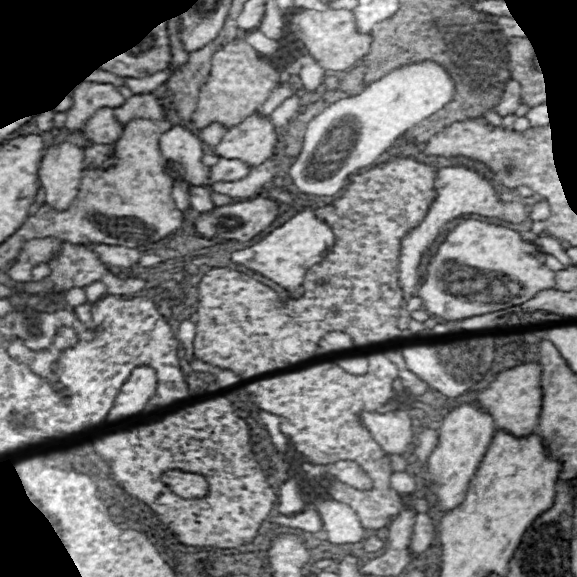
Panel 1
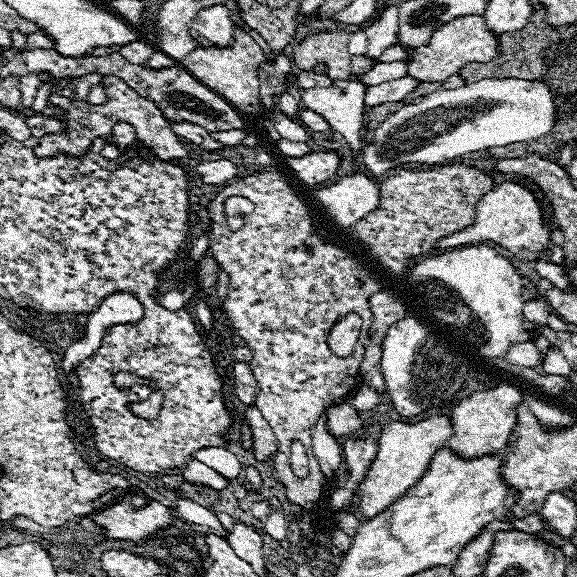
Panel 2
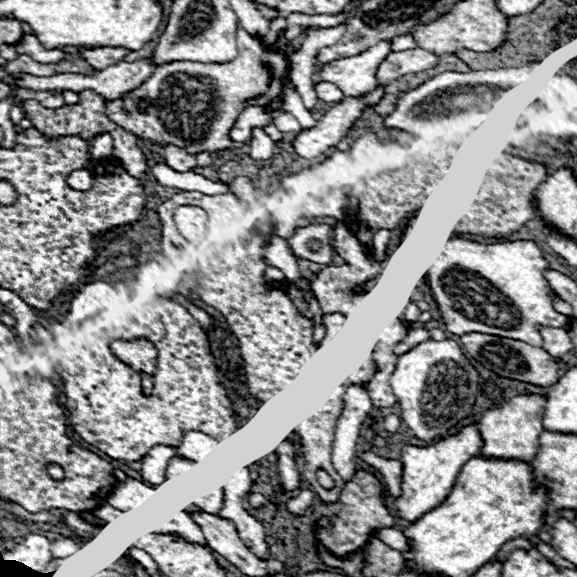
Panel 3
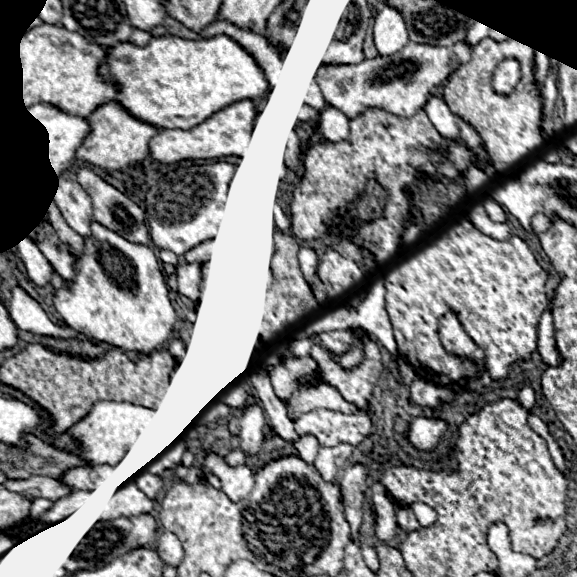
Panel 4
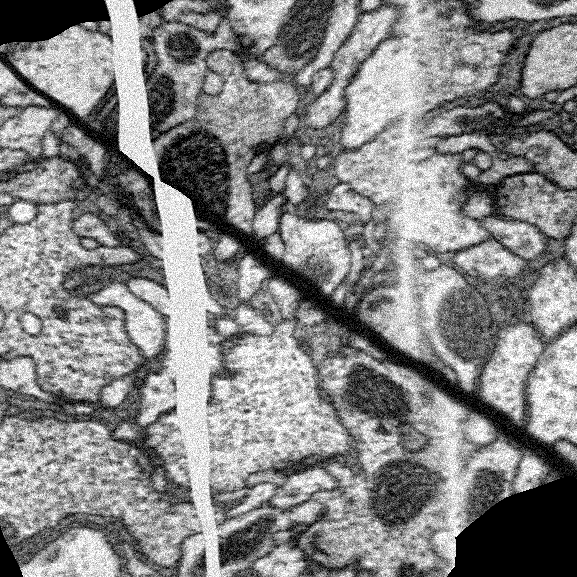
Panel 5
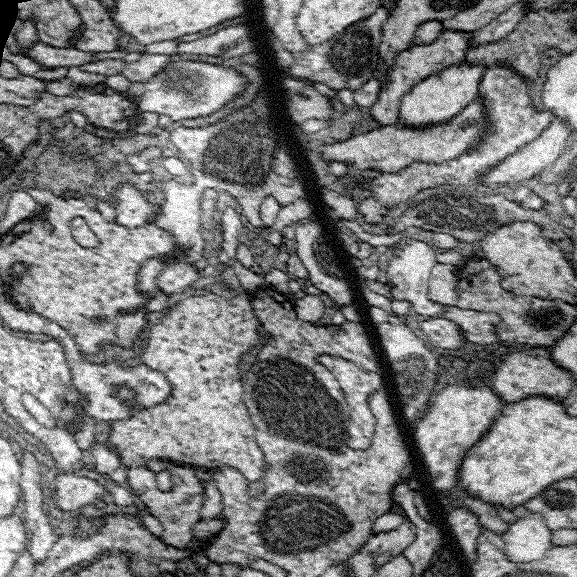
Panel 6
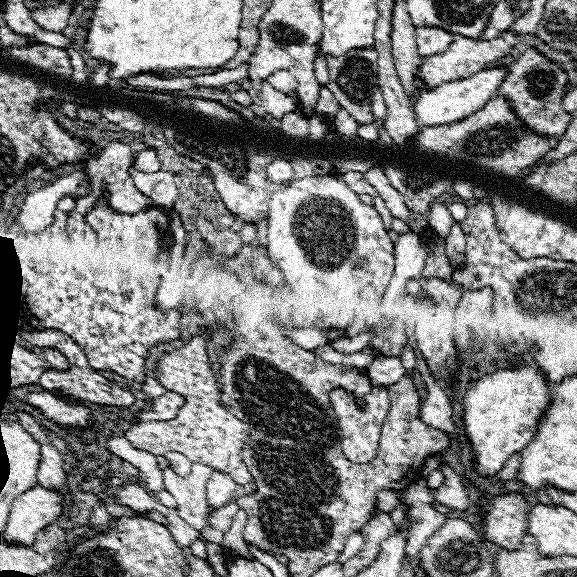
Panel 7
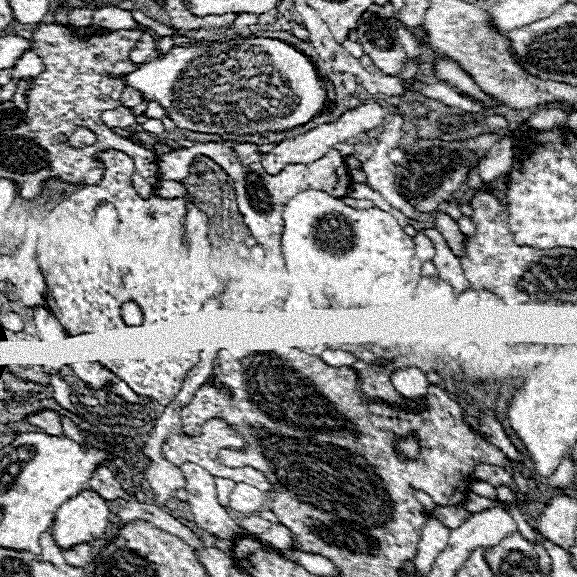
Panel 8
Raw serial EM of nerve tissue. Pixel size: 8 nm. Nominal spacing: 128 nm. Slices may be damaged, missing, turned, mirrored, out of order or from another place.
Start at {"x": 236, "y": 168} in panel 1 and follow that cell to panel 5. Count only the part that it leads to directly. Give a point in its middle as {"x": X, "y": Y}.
{"x": 324, "y": 78}

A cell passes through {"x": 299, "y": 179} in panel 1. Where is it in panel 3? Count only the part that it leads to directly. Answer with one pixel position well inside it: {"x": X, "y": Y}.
{"x": 456, "y": 106}

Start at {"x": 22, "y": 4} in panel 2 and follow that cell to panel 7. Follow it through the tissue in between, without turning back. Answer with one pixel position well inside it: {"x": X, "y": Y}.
{"x": 142, "y": 26}

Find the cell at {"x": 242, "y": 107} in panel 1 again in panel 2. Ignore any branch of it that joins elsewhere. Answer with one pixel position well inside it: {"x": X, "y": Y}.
{"x": 331, "y": 48}

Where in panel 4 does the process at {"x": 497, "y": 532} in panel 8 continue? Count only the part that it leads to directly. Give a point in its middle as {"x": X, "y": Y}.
{"x": 389, "y": 32}

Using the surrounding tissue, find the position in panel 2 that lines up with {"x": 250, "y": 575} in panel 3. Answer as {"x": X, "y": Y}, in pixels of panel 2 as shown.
{"x": 242, "y": 565}

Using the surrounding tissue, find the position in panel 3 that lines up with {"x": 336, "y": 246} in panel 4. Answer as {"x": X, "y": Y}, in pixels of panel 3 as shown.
{"x": 337, "y": 419}

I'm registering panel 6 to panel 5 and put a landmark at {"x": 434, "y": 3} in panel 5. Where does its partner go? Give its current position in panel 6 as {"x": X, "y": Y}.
{"x": 475, "y": 84}

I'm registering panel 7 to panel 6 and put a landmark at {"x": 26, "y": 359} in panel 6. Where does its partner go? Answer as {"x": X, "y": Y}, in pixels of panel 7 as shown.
{"x": 31, "y": 362}

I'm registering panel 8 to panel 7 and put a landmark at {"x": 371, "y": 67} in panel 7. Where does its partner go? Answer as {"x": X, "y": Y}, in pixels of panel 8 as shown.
{"x": 390, "y": 3}

